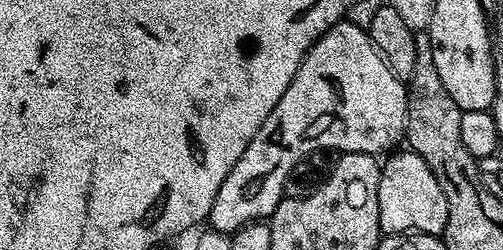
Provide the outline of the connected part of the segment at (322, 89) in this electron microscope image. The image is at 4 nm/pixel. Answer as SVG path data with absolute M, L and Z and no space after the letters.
M340 21L311 46L293 81L289 81L289 89L273 105L273 113L265 117L265 125L257 129L225 177L217 201L213 201L210 226L234 233L246 223L266 220L285 197L287 178L292 178L295 166L309 153L338 149L379 157L382 151L398 148L406 133L405 83L391 71L388 60L358 22Z

